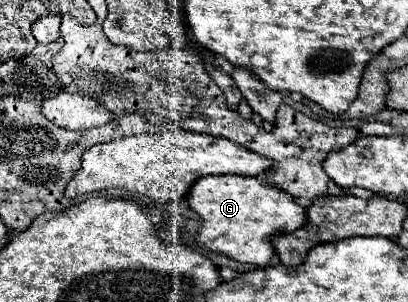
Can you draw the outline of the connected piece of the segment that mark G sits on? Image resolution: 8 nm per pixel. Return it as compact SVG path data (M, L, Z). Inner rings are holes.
M223 174L199 178L191 186L187 202L203 220L197 244L213 252L227 254L237 262L249 262L261 268L265 268L275 254L271 238L279 232L295 232L307 220L305 208L299 206L293 196L251 176Z

